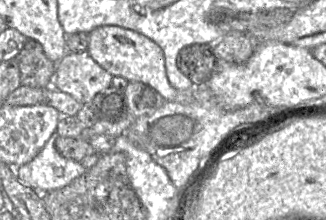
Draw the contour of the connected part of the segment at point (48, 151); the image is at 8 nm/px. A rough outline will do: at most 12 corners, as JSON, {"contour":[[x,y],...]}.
{"contour":[[54,132],[30,162],[16,168],[20,182],[40,193],[83,175],[101,158],[81,162],[55,148]]}

